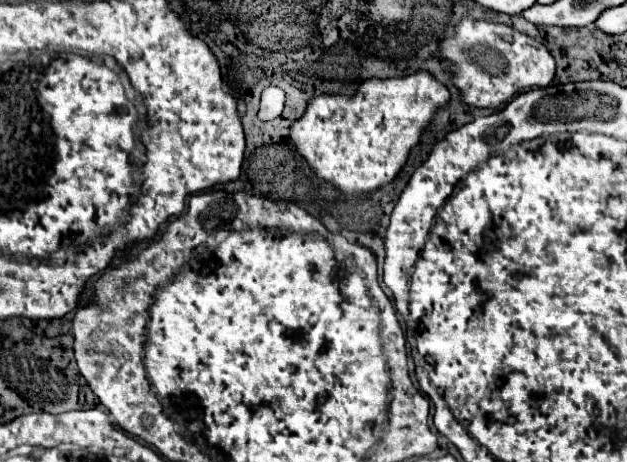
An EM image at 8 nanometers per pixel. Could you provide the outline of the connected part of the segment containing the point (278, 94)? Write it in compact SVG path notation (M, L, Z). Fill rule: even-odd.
M277 86L265 88L261 94L261 106L257 112L259 120L269 122L269 120L275 120L277 116L281 116L283 102L285 102L285 92L281 88L277 88Z

